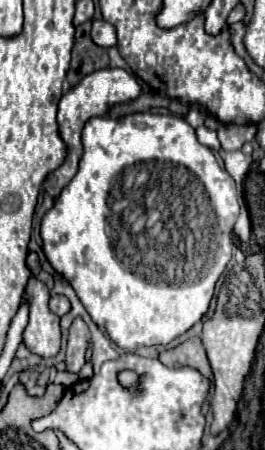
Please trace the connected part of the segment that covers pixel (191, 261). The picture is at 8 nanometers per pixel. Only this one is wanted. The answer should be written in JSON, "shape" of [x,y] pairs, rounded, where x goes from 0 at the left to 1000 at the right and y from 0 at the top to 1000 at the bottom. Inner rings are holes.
{"shape":[[[528,249],[468,262],[340,262],[309,289],[309,320],[317,342],[302,356],[294,387],[272,396],[272,404],[234,422],[234,431],[204,444],[196,467],[174,471],[151,502],[151,524],[166,533],[166,564],[196,596],[234,609],[272,640],[287,644],[294,662],[309,667],[317,684],[347,702],[347,711],[408,738],[408,747],[468,778],[506,782],[521,769],[626,769],[657,751],[687,747],[702,733],[717,733],[785,689],[792,667],[808,658],[808,636],[830,609],[845,604],[853,587],[875,573],[875,511],[883,493],[906,476],[898,440],[891,440],[891,413],[883,396],[823,364],[808,338],[777,324],[762,324],[740,311],[732,284],[694,267],[664,262],[649,253],[574,253],[574,249]]]}

